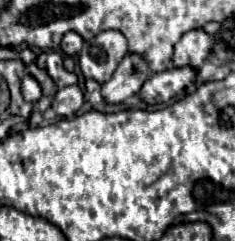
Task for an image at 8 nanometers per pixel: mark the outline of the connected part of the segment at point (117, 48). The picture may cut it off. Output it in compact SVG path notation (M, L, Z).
M102 31L98 37L84 41L78 63L86 79L106 83L126 53L126 37L120 31Z

